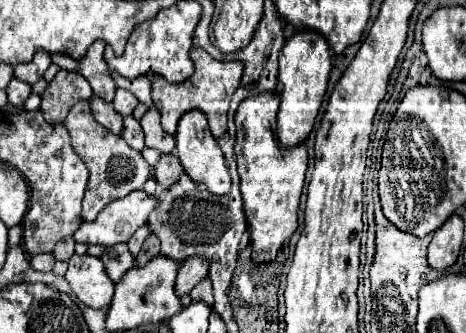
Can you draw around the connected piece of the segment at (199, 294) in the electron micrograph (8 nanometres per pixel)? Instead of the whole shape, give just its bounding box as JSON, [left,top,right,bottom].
[189,279,213,307]

